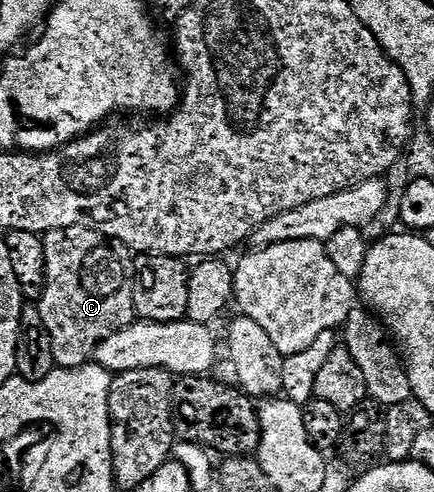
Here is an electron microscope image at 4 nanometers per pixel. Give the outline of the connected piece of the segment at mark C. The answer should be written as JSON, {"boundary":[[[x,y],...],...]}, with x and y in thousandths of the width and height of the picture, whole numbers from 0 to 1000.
{"boundary":[[[189,459],[101,478],[104,591],[90,608],[94,648],[118,683],[127,746],[182,752],[207,742],[226,707],[265,675],[306,661],[309,514],[274,488],[240,484]]]}

